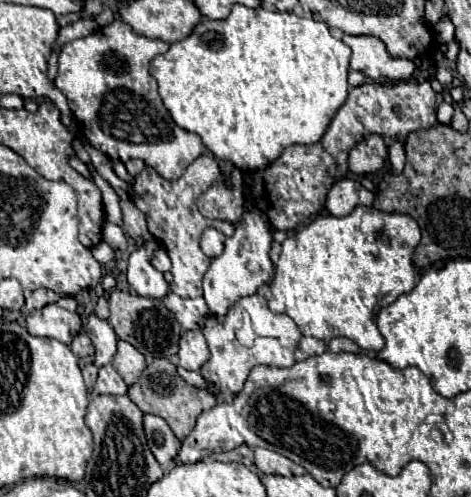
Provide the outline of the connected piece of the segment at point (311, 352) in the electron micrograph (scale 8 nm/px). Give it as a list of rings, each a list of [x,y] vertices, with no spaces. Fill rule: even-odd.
[[[301,338],[299,346],[297,346],[297,352],[295,352],[295,360],[305,360],[309,356],[315,356],[315,354],[323,354],[327,350],[327,344],[319,338]]]

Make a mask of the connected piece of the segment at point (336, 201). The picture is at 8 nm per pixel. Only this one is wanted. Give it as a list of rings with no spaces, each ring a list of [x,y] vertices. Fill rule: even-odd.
[[[351,178],[337,180],[327,194],[325,208],[333,216],[349,216],[359,204],[363,204],[361,202],[361,190],[363,190],[363,186]]]

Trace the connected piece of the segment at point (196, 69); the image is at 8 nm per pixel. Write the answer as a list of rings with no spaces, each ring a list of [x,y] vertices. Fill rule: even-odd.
[[[235,4],[229,18],[221,20],[221,22],[199,22],[193,32],[179,40],[173,42],[167,50],[167,54],[161,54],[157,58],[153,58],[151,62],[151,74],[155,76],[157,84],[159,84],[159,94],[161,100],[165,104],[165,108],[171,112],[175,124],[179,124],[181,128],[195,132],[201,136],[205,148],[209,152],[215,154],[215,158],[221,160],[229,160],[233,162],[237,168],[241,170],[261,170],[265,166],[269,166],[275,158],[281,156],[281,152],[287,146],[293,144],[315,144],[321,140],[321,136],[325,134],[333,114],[343,106],[347,92],[349,92],[349,82],[347,82],[347,74],[349,74],[349,46],[345,46],[343,40],[335,38],[329,30],[327,22],[315,20],[315,18],[301,18],[293,12],[281,12],[281,10],[267,10],[263,6],[257,8],[247,8],[241,4]],[[207,28],[213,28],[211,34],[207,34]]]

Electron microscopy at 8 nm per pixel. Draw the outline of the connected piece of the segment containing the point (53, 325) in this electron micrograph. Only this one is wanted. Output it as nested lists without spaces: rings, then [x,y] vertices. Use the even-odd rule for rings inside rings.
[[[49,304],[27,316],[27,330],[35,336],[57,338],[63,344],[71,344],[73,336],[81,330],[81,318],[77,312],[67,312],[57,304]]]

